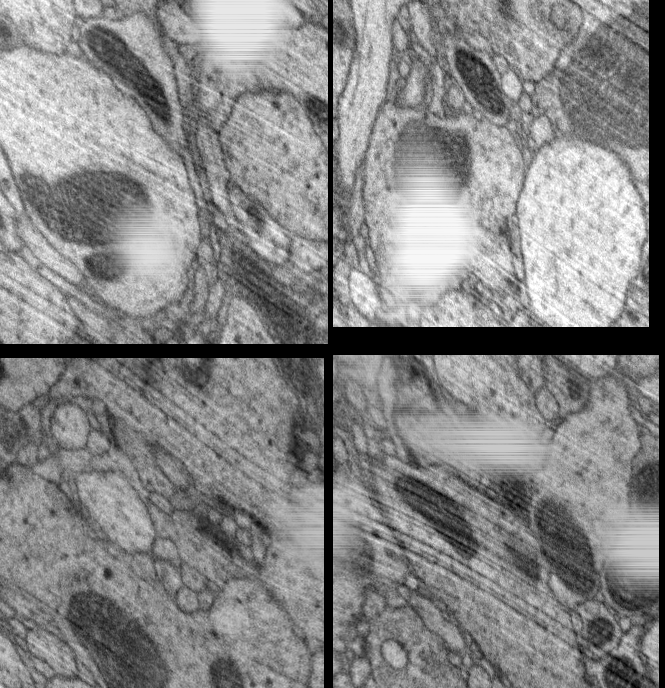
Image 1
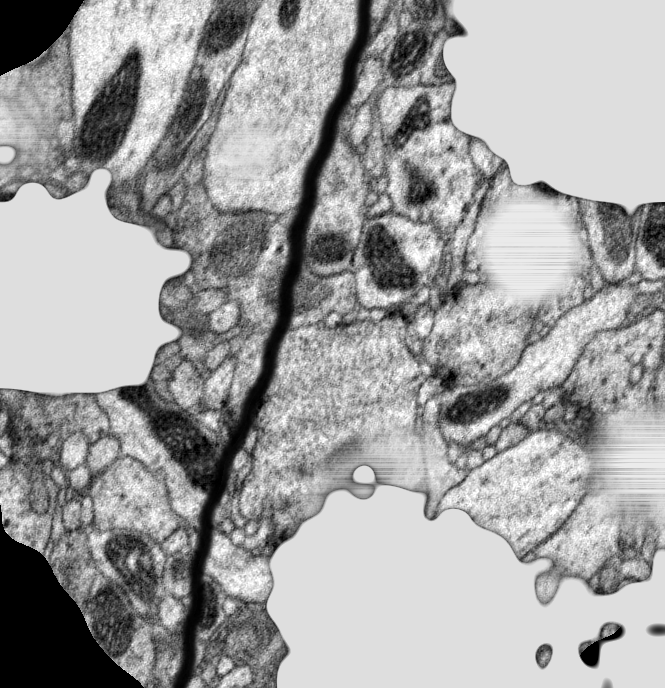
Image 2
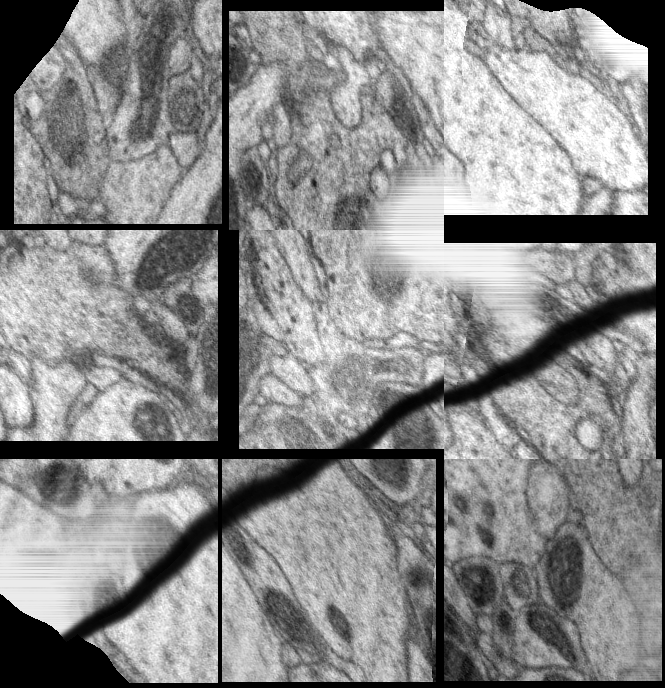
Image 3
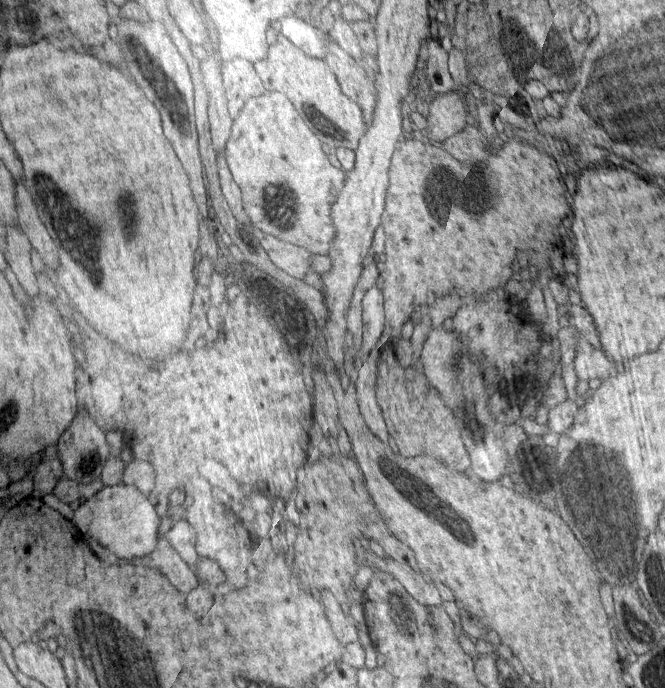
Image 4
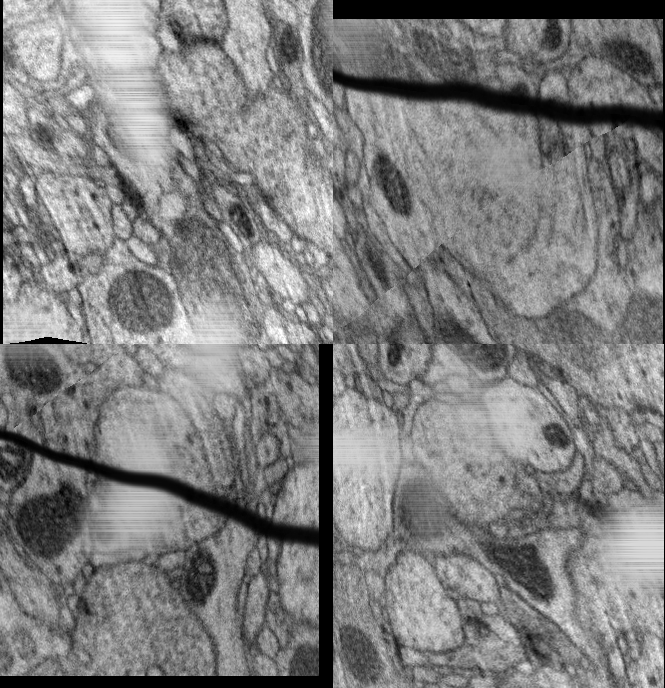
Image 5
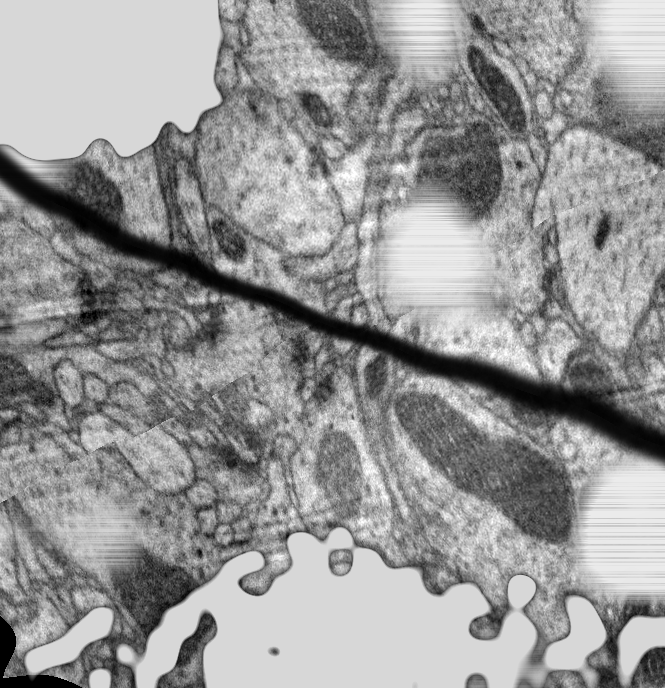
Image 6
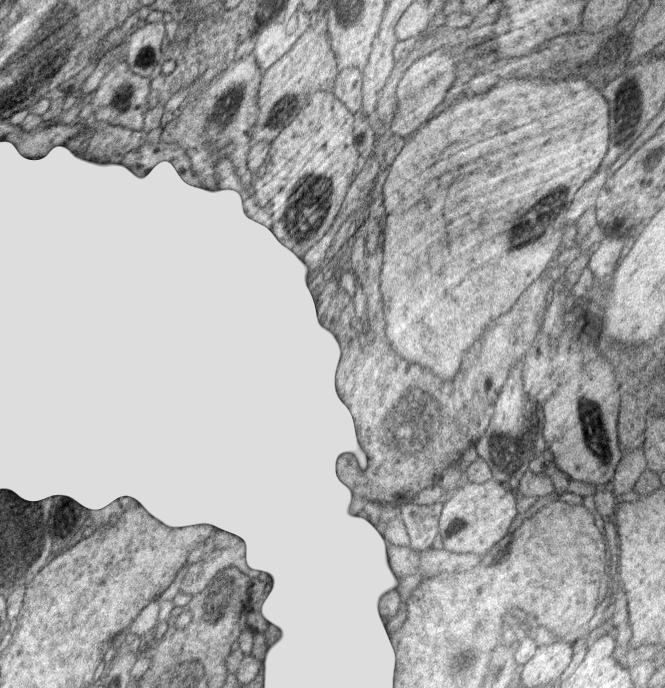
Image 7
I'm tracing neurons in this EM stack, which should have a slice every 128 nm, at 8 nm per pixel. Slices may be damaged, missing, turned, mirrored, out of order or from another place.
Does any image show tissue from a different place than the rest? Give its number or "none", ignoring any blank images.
none

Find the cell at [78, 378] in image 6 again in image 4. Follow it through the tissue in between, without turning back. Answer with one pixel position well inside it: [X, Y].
[86, 458]

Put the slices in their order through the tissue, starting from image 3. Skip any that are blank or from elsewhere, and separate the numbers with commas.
3, 2, 5, 7, 4, 1, 6

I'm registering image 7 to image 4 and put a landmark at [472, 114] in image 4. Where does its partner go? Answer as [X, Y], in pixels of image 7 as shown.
[113, 101]

